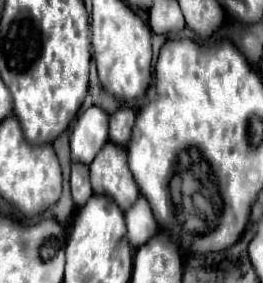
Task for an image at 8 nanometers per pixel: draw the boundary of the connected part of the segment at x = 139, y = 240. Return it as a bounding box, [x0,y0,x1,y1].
[125,194,159,248]

